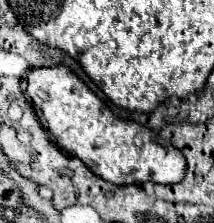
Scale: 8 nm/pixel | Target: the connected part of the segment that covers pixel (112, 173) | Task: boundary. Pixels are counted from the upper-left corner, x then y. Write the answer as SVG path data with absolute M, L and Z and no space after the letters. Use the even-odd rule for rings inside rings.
M56 65L56 67L38 67L30 71L30 79L28 79L28 87L26 93L28 97L32 97L34 107L40 107L44 119L46 119L46 127L52 133L52 137L56 137L56 145L60 149L64 149L70 155L80 157L94 175L102 177L104 181L110 181L114 185L142 185L146 181L152 183L178 183L184 177L186 171L186 161L184 155L180 153L180 149L162 143L146 125L140 125L136 121L126 121L118 115L112 115L112 111L86 87L86 83L76 77L76 73L72 73L68 67ZM136 135L142 135L142 143L138 145L134 141Z

